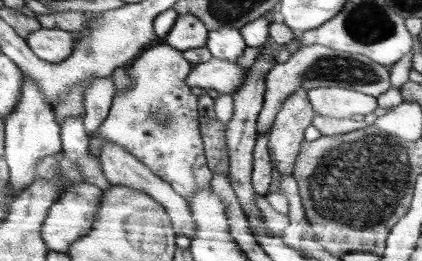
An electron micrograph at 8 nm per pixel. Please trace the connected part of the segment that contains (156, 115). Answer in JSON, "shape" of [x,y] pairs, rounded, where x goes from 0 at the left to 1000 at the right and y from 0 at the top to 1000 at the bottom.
{"shape":[[[382,153],[346,180],[332,211],[320,218],[308,253],[313,326],[299,349],[273,356],[249,467],[235,479],[230,506],[218,525],[211,525],[211,571],[232,628],[237,632],[242,571],[254,552],[277,552],[325,602],[367,670],[403,701],[405,716],[443,770],[474,724],[500,720],[505,659],[493,644],[483,598],[474,475],[467,464],[472,441],[467,441],[467,425],[453,425],[453,410],[462,410],[462,395],[467,395],[467,368],[453,356],[453,333],[443,322],[443,295],[455,272],[457,249],[431,207],[431,195]]]}

